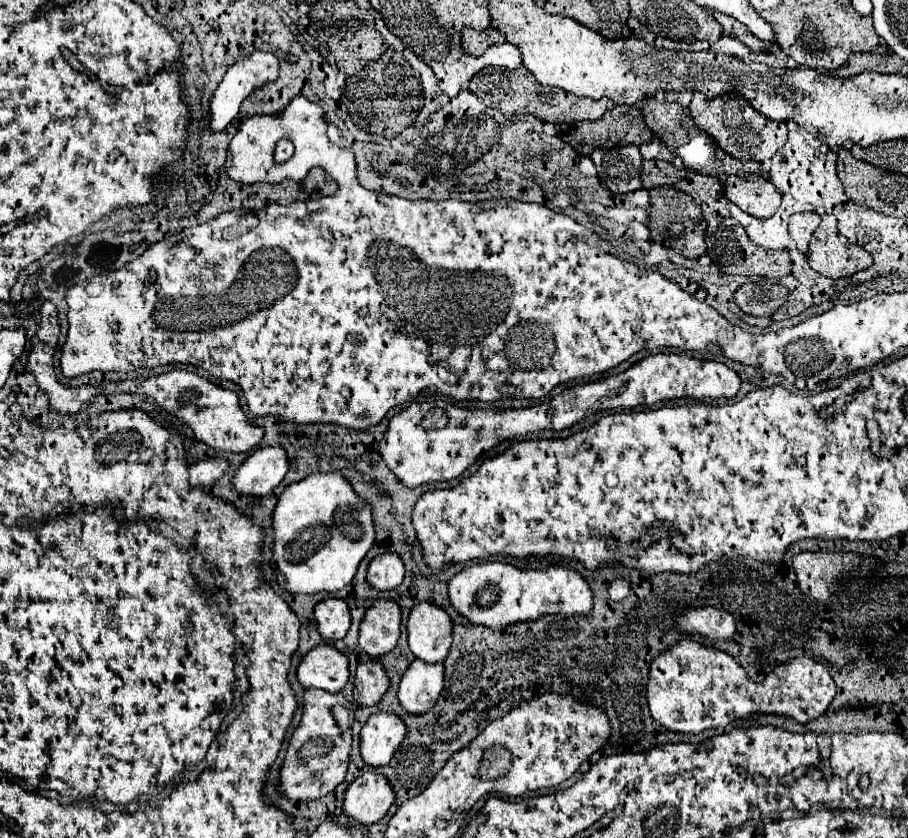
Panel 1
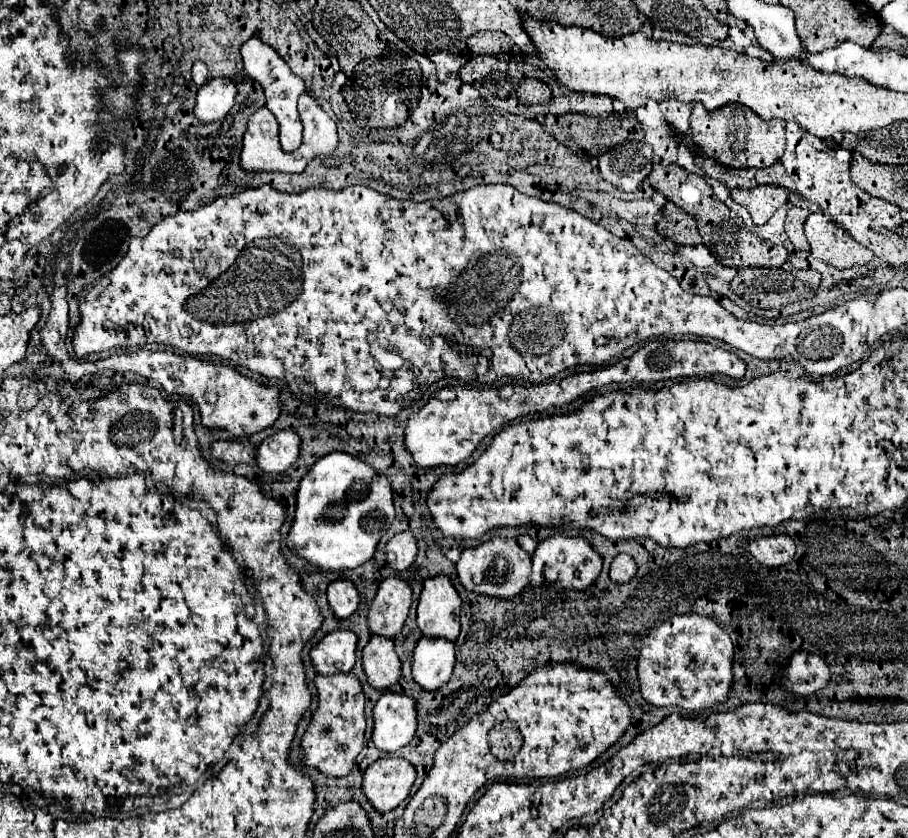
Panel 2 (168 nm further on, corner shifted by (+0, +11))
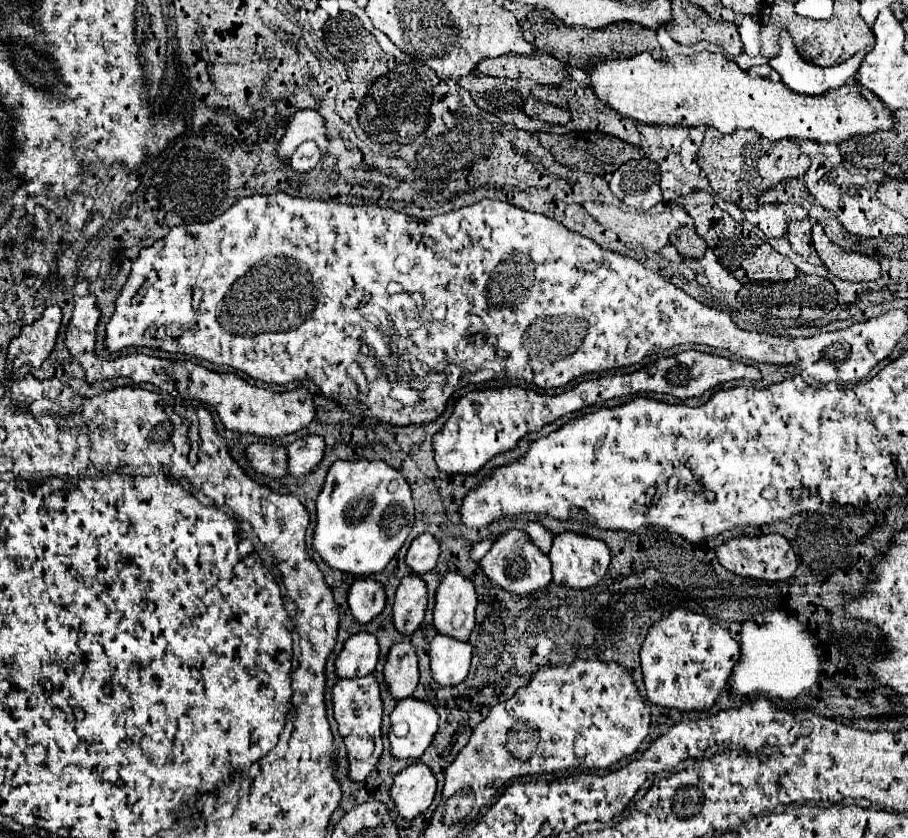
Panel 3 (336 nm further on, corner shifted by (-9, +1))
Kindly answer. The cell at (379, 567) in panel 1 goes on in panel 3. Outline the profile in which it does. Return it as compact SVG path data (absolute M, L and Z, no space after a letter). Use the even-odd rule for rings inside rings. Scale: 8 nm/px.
M423 533L419 537L413 539L409 551L407 551L407 557L405 557L405 563L411 567L411 571L415 575L423 575L427 571L431 571L437 563L437 557L439 557L439 543L433 535L429 533Z

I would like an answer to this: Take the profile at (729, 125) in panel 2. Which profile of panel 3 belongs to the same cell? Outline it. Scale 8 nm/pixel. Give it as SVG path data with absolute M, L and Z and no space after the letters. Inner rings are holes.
M707 127L703 145L699 149L699 167L705 171L713 191L739 207L745 209L755 209L757 207L757 197L769 189L771 185L791 179L791 177L801 177L807 167L809 167L809 157L801 153L799 143L795 139L779 139L779 141L769 141L763 139L757 131L747 131L739 129L731 135L717 133L715 127Z

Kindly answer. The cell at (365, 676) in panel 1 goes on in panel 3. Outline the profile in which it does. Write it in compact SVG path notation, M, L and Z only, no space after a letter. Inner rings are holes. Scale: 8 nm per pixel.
M409 641L395 643L389 649L389 655L383 667L383 677L385 677L385 685L389 687L389 693L397 701L413 695L419 679L419 667L417 667L415 647Z

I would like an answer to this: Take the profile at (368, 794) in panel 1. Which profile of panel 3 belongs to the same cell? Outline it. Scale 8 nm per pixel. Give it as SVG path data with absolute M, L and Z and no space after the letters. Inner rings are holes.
M415 763L393 777L389 797L395 803L397 813L403 819L411 821L433 803L435 789L437 779L431 769L423 767L421 763Z

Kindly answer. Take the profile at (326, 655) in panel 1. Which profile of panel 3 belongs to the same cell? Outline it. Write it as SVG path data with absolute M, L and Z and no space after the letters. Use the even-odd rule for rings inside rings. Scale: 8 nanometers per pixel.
M369 633L351 635L345 641L343 651L335 659L335 673L337 677L365 677L377 665L379 645L377 639Z

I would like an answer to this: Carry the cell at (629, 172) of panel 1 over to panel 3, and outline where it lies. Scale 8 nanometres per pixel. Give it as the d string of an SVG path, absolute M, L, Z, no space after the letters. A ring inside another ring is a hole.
M651 159L627 161L619 167L609 181L609 187L617 199L635 209L651 209L661 201L659 189L659 165Z

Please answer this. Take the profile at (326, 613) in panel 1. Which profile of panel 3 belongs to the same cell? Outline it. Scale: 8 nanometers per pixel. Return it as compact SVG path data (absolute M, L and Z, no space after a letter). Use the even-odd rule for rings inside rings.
M357 579L349 589L347 603L353 619L365 625L383 611L383 605L385 605L383 585L373 579Z

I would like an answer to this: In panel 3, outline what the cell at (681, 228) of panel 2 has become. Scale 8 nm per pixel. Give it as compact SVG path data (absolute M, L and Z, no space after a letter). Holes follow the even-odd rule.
M679 227L671 233L671 245L685 257L701 259L707 251L707 243L697 235L695 227Z

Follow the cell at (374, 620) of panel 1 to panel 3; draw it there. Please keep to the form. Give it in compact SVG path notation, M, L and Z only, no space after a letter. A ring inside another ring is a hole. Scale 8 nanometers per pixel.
M409 575L401 581L393 603L393 625L401 635L411 635L425 617L427 587L419 575Z

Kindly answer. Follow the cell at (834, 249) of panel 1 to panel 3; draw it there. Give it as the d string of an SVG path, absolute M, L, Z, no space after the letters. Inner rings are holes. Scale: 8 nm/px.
M819 223L813 225L813 245L829 273L845 281L875 281L879 277L879 263L863 253L847 253L839 249L823 231Z

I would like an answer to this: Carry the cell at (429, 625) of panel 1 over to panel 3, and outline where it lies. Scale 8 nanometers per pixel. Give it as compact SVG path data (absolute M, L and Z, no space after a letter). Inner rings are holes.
M447 573L435 595L433 625L437 633L457 641L467 641L475 625L475 605L477 593L473 583L459 573Z

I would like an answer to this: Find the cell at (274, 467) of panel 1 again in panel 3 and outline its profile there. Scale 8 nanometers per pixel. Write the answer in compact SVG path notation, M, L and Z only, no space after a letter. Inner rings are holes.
M307 435L303 439L297 439L295 443L287 445L287 471L293 477L307 475L323 457L325 443L317 435Z

